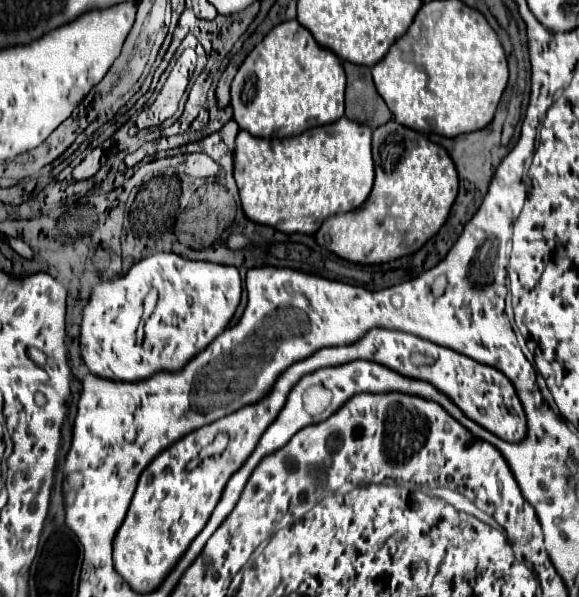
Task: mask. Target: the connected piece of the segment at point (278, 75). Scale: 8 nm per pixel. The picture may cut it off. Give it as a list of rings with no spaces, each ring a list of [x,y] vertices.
[[[297,21],[273,27],[247,55],[231,83],[231,107],[237,125],[253,137],[285,139],[311,127],[329,125],[345,113],[345,71],[337,55],[317,45]]]

